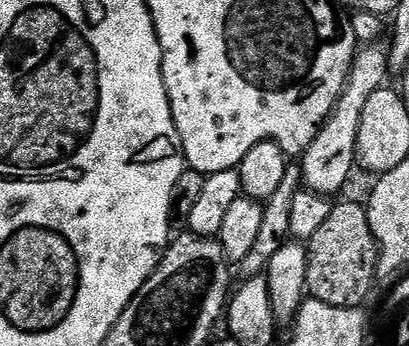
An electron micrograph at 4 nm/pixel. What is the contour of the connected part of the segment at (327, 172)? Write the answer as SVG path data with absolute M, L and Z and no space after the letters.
M363 46L355 53L355 61L351 63L351 73L347 79L347 84L343 87L343 93L339 95L339 101L333 106L329 118L319 129L317 138L313 138L311 145L303 151L301 157L301 167L303 170L303 184L318 196L328 198L334 197L334 192L339 192L347 184L347 179L351 176L351 171L356 171L357 161L355 151L357 150L357 134L361 130L361 114L365 110L365 102L373 98L373 94L378 88L384 87L388 83L389 69L387 67L388 49L383 46Z

